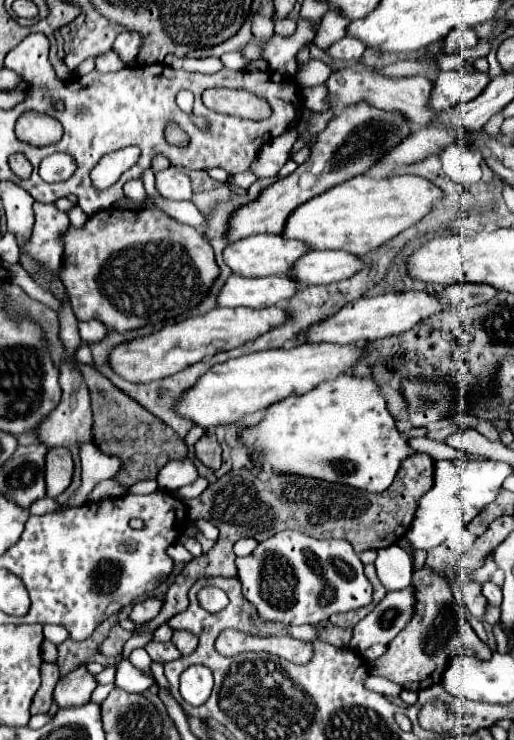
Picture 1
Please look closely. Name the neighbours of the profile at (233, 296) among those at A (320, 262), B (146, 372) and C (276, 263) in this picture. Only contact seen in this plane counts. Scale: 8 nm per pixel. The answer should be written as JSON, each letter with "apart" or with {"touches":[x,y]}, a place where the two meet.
{"A":{"touches":[293,279]},"B":{"touches":[250,308]},"C":{"touches":[259,276]}}

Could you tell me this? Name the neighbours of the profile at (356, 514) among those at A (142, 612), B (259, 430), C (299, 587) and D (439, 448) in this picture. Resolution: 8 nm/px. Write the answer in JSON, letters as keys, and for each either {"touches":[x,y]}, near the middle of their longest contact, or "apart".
{"A":{"touches":[153,617]},"B":{"touches":[343,483]},"C":{"touches":[314,537]},"D":{"touches":[427,453]}}

